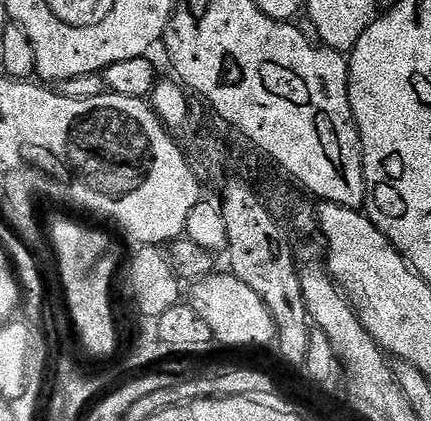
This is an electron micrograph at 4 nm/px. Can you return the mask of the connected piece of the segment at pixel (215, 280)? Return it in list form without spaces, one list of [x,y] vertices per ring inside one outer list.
[[[214,272],[203,280],[192,283],[191,305],[211,328],[214,339],[225,346],[270,346],[277,337],[276,320],[272,318],[267,304],[259,298],[254,289],[237,279],[232,272]]]

